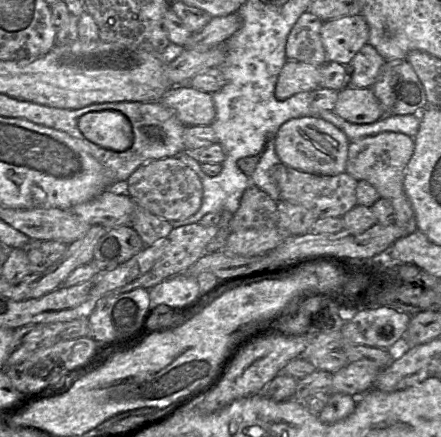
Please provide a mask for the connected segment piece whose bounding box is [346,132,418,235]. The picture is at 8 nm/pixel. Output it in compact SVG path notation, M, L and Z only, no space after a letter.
M382 132L373 136L363 137L350 142L348 147L348 158L346 172L357 181L365 180L378 191L381 198L389 200L394 208L394 223L403 229L406 235L415 232L417 220L414 209L404 190L404 178L406 167L414 152L414 139L406 134L397 132Z

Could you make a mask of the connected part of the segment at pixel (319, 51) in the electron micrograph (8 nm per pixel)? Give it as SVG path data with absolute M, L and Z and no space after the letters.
M304 12L291 29L286 43L288 60L305 62L321 67L328 62L321 40L324 22L309 12Z

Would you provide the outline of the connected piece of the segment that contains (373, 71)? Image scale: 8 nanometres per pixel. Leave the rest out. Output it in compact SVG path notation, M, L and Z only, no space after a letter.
M365 44L354 56L348 68L349 86L370 88L386 60L370 44Z

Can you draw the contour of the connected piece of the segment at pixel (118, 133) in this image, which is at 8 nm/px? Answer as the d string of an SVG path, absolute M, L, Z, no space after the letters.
M115 110L89 112L81 116L78 127L93 143L114 151L125 151L133 143L129 119Z

